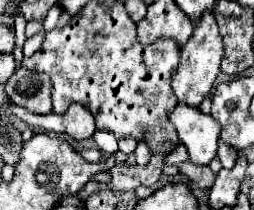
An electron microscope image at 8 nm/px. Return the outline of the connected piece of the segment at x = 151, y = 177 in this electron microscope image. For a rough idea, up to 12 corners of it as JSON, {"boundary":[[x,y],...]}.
{"boundary":[[170,152],[146,166],[116,164],[106,172],[114,190],[156,184]]}

